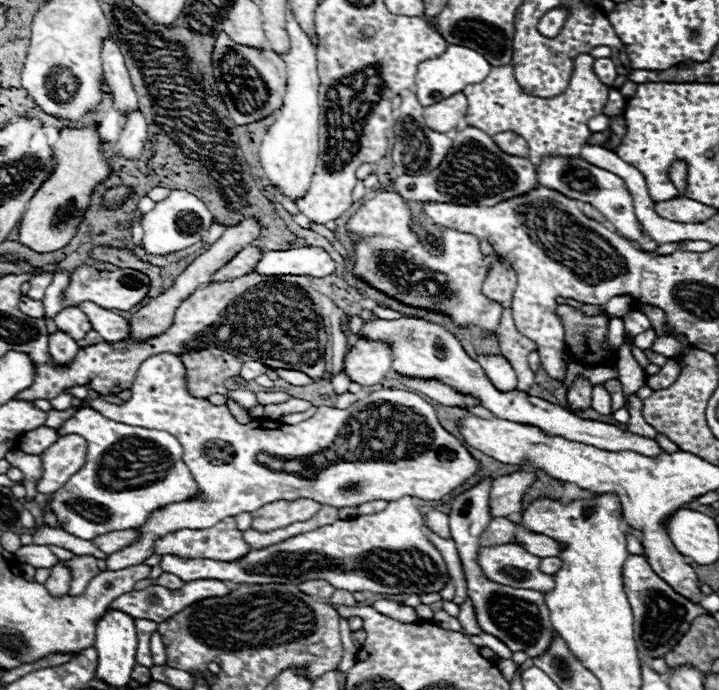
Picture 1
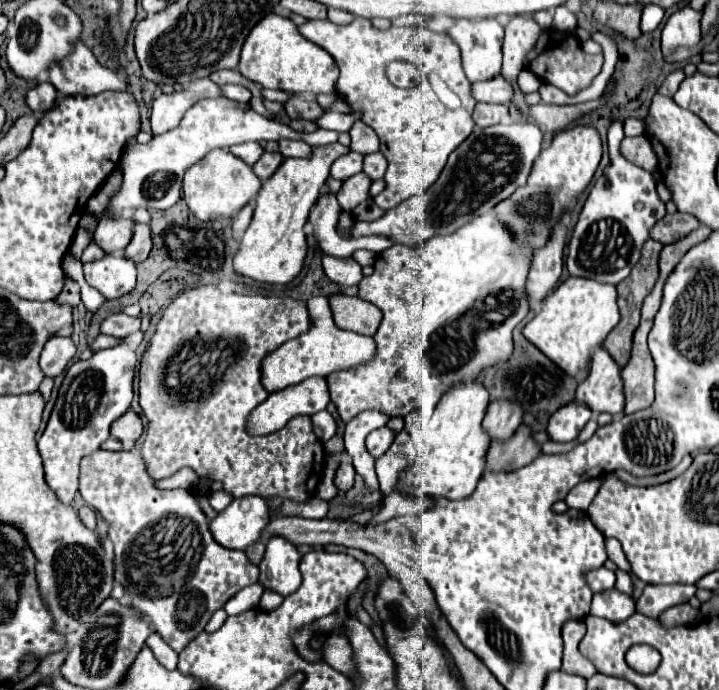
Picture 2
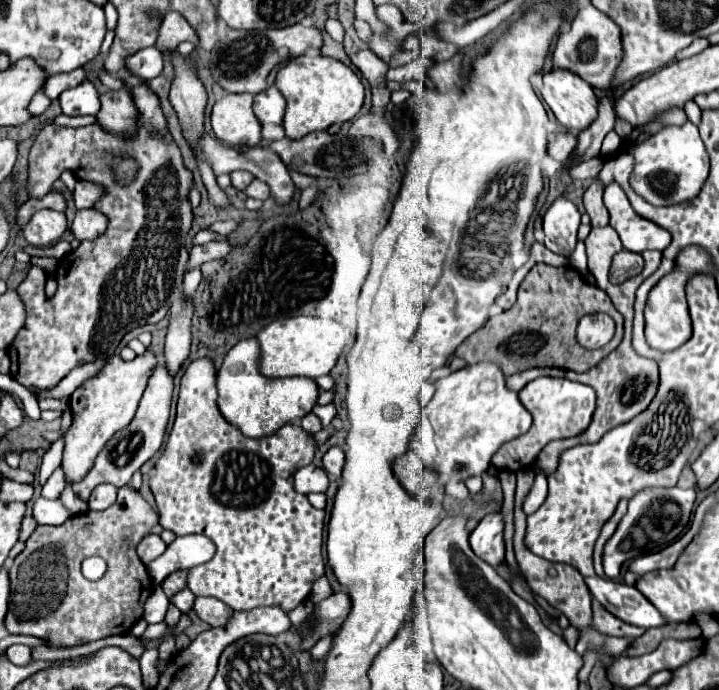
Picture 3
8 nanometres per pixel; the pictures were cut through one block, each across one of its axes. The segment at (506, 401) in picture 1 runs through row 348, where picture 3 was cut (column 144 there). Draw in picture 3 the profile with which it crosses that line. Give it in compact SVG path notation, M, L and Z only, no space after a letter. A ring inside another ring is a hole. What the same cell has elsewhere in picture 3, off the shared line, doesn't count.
M158 364L150 376L150 382L140 400L134 420L106 442L102 452L96 456L94 466L88 470L88 474L80 482L72 482L72 490L80 500L88 502L90 492L100 484L112 484L116 488L126 486L130 482L132 474L136 470L140 470L142 464L148 462L160 450L160 446L164 442L164 434L166 434L168 416L170 416L170 400L172 400L172 380L170 380L170 376L166 376L166 368L162 368L162 364Z

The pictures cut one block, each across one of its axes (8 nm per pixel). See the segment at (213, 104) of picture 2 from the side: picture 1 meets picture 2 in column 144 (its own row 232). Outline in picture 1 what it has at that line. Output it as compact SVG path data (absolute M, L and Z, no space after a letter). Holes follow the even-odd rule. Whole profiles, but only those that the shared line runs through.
M172 190L168 198L164 198L162 202L156 202L152 212L144 214L142 248L150 256L166 256L172 252L180 252L184 248L190 248L202 242L206 232L210 230L210 224L212 224L212 214L202 200L198 200L196 196L184 190Z

